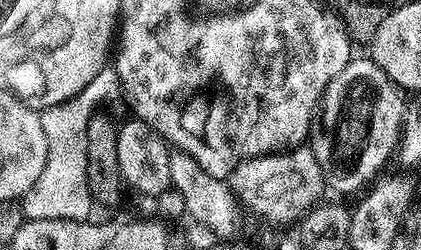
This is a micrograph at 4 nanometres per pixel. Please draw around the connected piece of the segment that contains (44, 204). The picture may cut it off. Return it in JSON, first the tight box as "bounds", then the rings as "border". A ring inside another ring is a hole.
{"bounds":[21,65,119,220],"border":[[[108,65],[101,73],[97,73],[97,77],[93,77],[93,81],[89,81],[89,85],[85,85],[85,89],[81,89],[81,93],[77,93],[69,101],[39,111],[47,156],[45,167],[41,169],[41,177],[37,177],[33,189],[29,189],[21,200],[23,214],[27,219],[86,220],[90,216],[87,214],[93,208],[93,200],[87,184],[86,127],[96,114],[95,106],[110,91],[119,90],[119,75],[114,66]]]}

